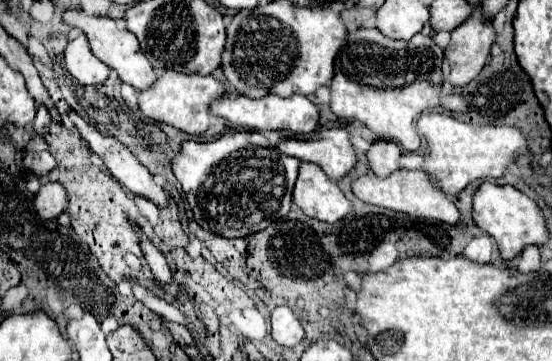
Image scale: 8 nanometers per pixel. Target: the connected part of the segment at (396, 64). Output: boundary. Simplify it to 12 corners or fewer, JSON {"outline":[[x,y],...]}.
{"outline":[[417,33],[347,35],[331,111],[417,151],[415,119],[445,105],[439,49]]}

